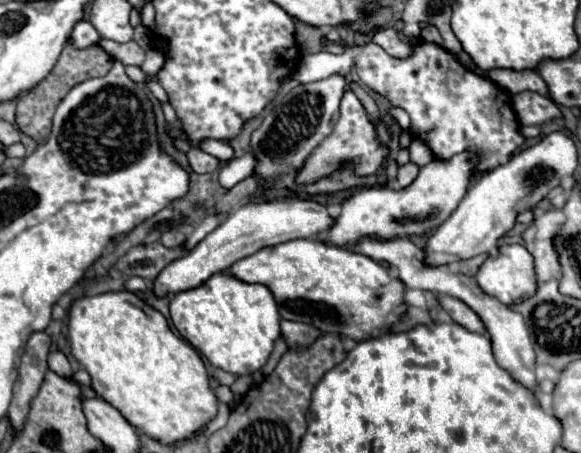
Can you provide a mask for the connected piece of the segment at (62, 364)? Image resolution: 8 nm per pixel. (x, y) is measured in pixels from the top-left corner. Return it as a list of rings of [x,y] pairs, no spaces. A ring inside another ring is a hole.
[[[59,350],[51,352],[47,362],[49,362],[49,370],[53,370],[55,374],[59,374],[63,378],[71,376],[71,364],[69,364],[69,360],[67,360],[67,356],[63,352],[59,352]]]

